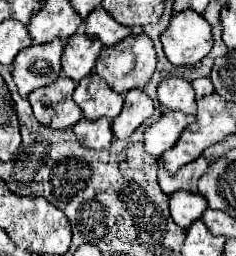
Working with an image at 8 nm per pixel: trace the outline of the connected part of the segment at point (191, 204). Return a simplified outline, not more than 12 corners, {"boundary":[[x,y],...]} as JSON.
{"boundary":[[177,191],[169,209],[175,223],[187,229],[207,209],[199,193]]}

